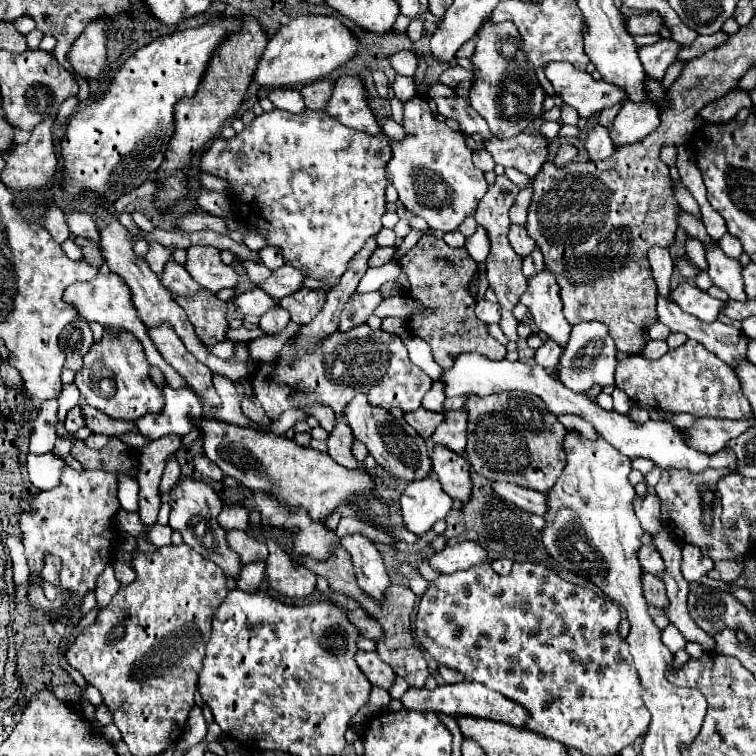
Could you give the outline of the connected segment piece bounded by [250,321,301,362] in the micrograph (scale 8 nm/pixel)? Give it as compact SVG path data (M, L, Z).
M290 321L287 327L282 330L282 334L276 336L262 336L250 342L250 356L254 362L264 362L264 360L274 360L280 352L280 348L286 344L286 340L293 336L301 325Z

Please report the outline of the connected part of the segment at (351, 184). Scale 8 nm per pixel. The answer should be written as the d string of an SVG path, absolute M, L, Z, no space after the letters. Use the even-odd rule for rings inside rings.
M286 110L264 112L254 118L244 132L234 138L216 138L212 146L200 156L198 168L206 174L224 178L234 192L238 218L248 226L248 214L260 216L270 228L250 228L262 234L268 246L282 248L284 264L298 268L306 278L338 280L350 258L364 246L364 242L382 228L382 214L386 212L386 164L392 158L390 142L384 134L370 136L360 130L342 126L326 112L304 110L290 114Z

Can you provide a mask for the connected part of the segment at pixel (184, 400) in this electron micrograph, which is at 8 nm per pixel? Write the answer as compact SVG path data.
M168 384L162 388L166 406L158 414L142 416L136 426L140 434L150 440L158 440L166 434L186 436L194 428L194 420L200 418L200 400L192 390L172 390Z

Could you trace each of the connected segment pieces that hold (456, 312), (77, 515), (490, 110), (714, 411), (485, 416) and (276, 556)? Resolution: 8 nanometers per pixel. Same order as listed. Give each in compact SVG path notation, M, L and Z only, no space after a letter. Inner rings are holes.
M422 236L418 244L400 260L400 268L406 272L410 282L408 296L422 302L422 306L430 312L408 318L406 326L412 334L432 346L434 358L442 368L450 368L452 360L460 352L478 352L490 360L506 358L506 348L488 334L488 326L474 314L476 300L470 294L470 282L478 266L464 248L450 248L442 238Z
M64 468L60 484L46 492L36 492L30 496L28 508L20 512L20 530L24 556L30 570L30 584L38 584L46 598L54 600L62 592L70 592L70 598L58 610L60 616L68 616L80 606L88 592L96 590L96 578L102 574L106 564L114 556L114 530L112 518L120 504L116 498L116 478L112 474L102 474L102 470L72 470ZM46 554L58 556L62 562L60 586L48 584L40 578Z
M488 20L482 24L482 30L478 30L476 36L476 52L470 58L474 74L470 88L470 106L488 122L490 132L496 138L512 138L524 132L542 112L546 92L536 78L534 66L530 66L530 62L526 62L526 54L518 50L518 42L512 42L514 38L518 38L518 28L512 22L494 24Z
M688 340L680 348L670 350L658 360L646 360L640 354L636 354L618 362L614 386L622 388L630 396L630 400L640 406L650 406L672 414L686 412L694 418L710 416L732 420L752 418L750 402L742 394L734 370L696 340Z
M504 392L486 398L468 398L462 408L468 414L466 458L474 472L488 480L514 482L522 488L532 488L544 494L552 490L566 464L562 448L566 428L548 412L546 404L538 396Z
M249 514L250 525L257 536L257 540L264 542L270 556L266 558L266 580L272 590L288 596L288 598L306 598L314 592L316 576L308 568L296 568L286 554L274 544L273 540L266 540L260 536L260 514Z

